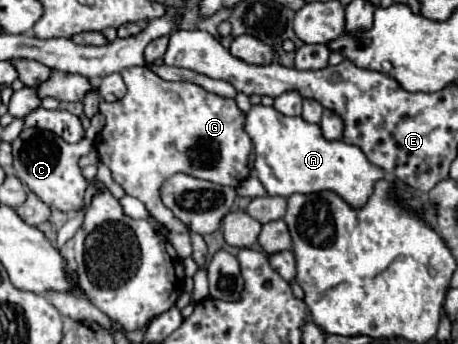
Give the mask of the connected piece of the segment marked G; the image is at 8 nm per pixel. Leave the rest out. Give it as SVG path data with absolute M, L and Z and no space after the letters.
M145 66L125 68L121 76L127 84L127 94L119 102L103 102L99 106L99 112L105 114L107 120L103 132L95 142L99 160L109 166L113 180L121 184L125 194L139 198L153 214L153 218L163 222L171 232L191 236L193 260L199 266L197 274L193 276L193 300L201 302L209 294L207 268L203 268L207 244L201 234L191 232L173 216L171 210L163 206L159 188L177 172L237 188L239 182L251 174L249 156L253 152L253 144L243 130L245 114L239 110L233 98L217 96L191 82L161 80Z

